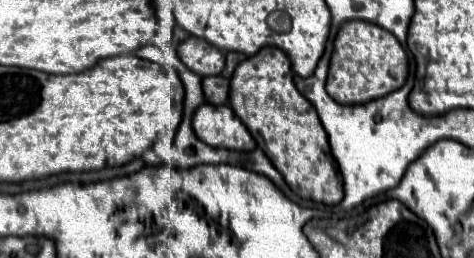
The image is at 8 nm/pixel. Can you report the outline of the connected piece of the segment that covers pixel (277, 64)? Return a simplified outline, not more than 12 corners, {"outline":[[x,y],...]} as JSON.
{"outline":[[282,49],[236,67],[230,105],[294,193],[342,177]]}

